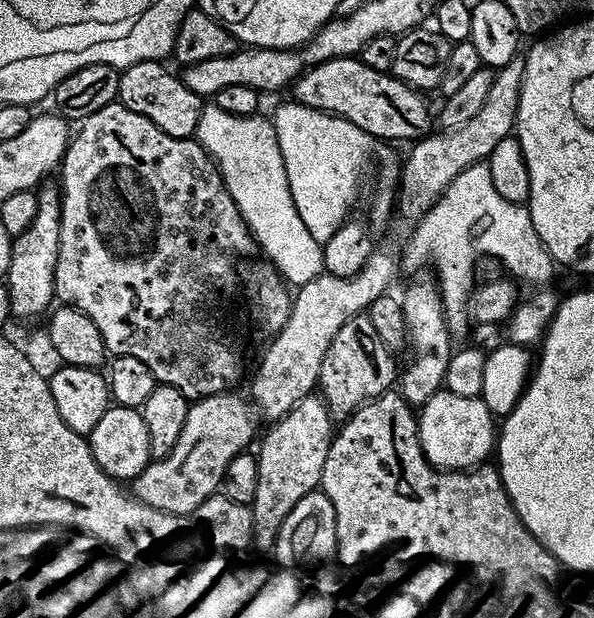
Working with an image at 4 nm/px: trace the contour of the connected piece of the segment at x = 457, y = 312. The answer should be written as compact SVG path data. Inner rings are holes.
M488 162L471 165L437 198L437 204L424 215L420 223L412 228L409 244L405 247L405 256L402 254L399 259L400 266L405 267L409 273L417 273L430 263L437 270L436 282L441 289L441 303L445 306L445 322L454 336L463 336L470 330L471 319L467 314L471 292L475 286L473 280L473 266L477 263L480 255L489 255L489 259L496 261L501 255L509 257L521 257L521 265L529 265L529 271L533 277L539 277L539 285L550 282L555 270L553 259L549 257L543 241L539 241L539 233L535 233L535 225L529 216L528 206L520 203L512 203L499 195L491 179L491 171Z

